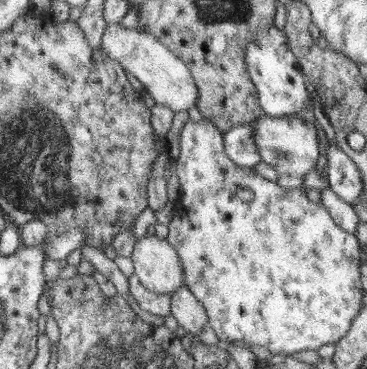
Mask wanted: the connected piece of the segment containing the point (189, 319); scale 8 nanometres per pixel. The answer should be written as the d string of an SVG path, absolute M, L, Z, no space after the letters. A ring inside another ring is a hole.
M183 286L172 294L172 316L176 318L180 333L198 336L209 322L203 304Z

